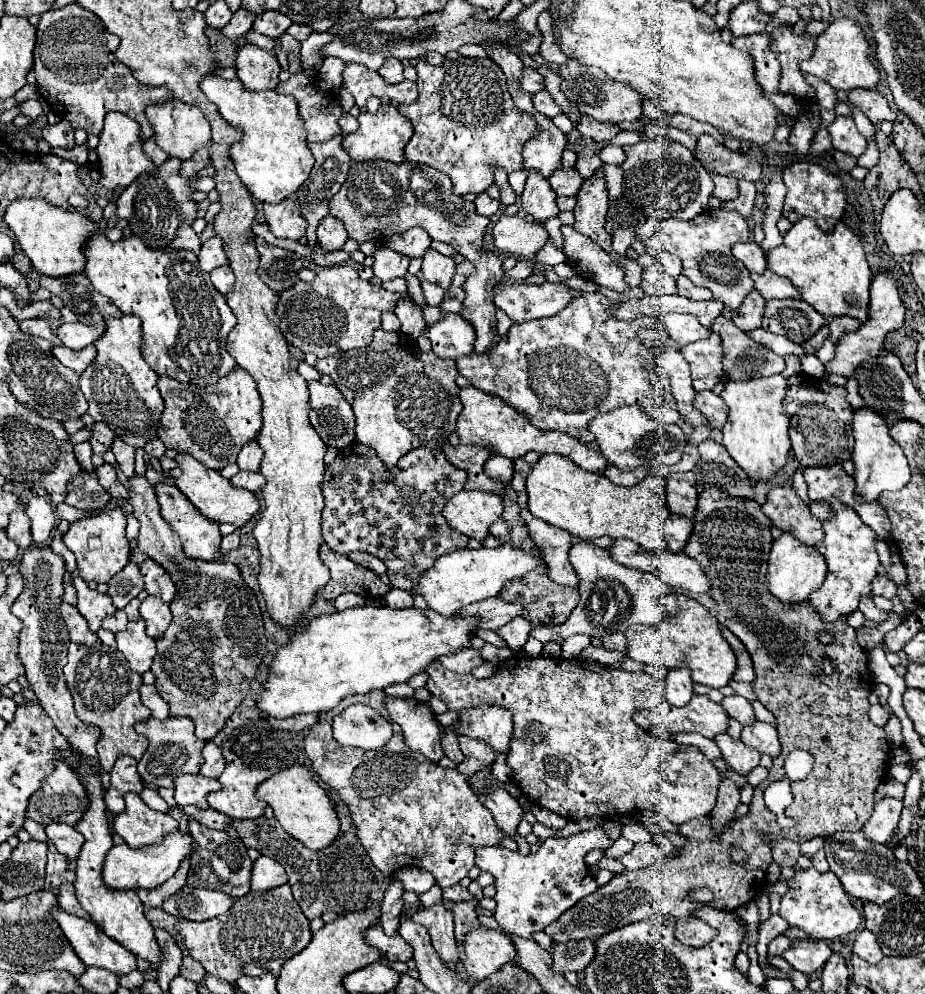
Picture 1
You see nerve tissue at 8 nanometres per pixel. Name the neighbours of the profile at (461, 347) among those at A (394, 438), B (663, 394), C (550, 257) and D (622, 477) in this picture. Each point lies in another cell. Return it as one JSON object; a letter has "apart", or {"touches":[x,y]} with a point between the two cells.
{"A":{"touches":[441,357]},"B":{"touches":[464,355]},"C":"apart","D":"apart"}

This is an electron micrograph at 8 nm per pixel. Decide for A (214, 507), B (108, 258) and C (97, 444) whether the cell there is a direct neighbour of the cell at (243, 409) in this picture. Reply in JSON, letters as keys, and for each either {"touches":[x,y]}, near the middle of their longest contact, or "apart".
{"A":{"touches":[199,461]},"B":{"touches":[196,384]},"C":"apart"}

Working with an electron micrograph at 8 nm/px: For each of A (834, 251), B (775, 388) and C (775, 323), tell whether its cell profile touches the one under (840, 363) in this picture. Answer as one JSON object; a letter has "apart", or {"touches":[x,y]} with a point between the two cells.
{"A":{"touches":[868,300]},"B":"apart","C":"apart"}

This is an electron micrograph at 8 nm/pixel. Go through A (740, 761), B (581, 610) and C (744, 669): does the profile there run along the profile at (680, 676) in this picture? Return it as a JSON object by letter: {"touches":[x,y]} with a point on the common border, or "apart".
{"A":"apart","B":"apart","C":"apart"}

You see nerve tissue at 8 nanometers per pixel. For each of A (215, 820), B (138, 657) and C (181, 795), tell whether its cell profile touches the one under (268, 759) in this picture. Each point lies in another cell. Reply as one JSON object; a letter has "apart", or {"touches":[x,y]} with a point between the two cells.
{"A":{"touches":[220,812]},"B":"apart","C":{"touches":[213,791]}}

